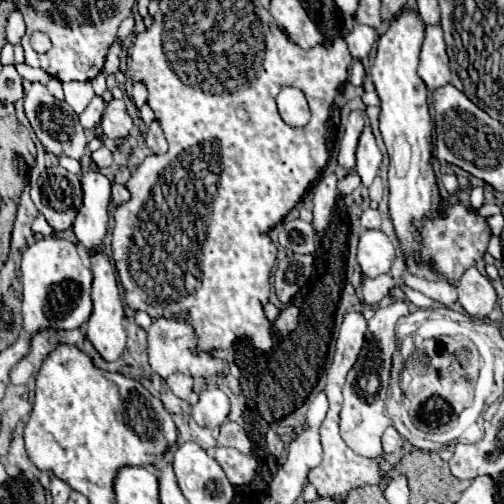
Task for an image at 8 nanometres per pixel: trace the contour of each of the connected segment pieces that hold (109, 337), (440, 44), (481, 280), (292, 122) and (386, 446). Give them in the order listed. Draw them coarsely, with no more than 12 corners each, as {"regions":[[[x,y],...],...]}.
{"regions":[[[105,250],[87,252],[93,312],[85,334],[117,360],[127,334],[117,276]],[[441,24],[425,28],[419,76],[429,90],[451,80]],[[469,268],[457,286],[459,304],[487,318],[497,294],[487,276]],[[283,86],[279,116],[289,126],[309,122],[309,104],[297,88]],[[389,426],[383,434],[383,450],[395,454],[403,448],[403,436]]]}

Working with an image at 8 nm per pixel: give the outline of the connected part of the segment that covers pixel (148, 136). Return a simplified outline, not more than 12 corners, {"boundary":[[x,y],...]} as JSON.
{"boundary":[[157,120],[145,132],[145,144],[155,154],[167,152],[167,140]]}

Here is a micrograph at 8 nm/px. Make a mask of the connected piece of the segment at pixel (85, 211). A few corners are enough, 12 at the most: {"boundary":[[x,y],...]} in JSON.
{"boundary":[[83,172],[73,232],[85,250],[103,246],[111,182]]}

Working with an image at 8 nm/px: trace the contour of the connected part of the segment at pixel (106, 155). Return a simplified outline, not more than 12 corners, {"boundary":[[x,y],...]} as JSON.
{"boundary":[[109,148],[93,152],[93,162],[99,168],[111,166],[113,156]]}

